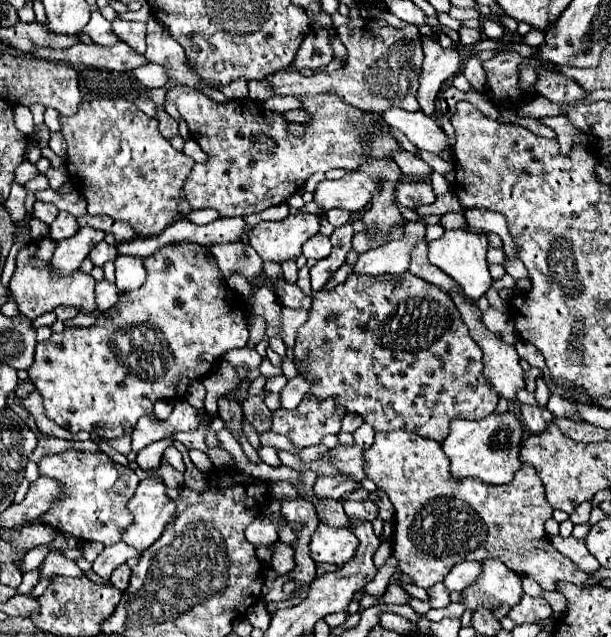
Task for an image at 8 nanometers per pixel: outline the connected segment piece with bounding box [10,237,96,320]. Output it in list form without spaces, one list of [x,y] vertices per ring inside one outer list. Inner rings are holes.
[[[51,237],[30,242],[28,246],[24,246],[18,252],[18,258],[16,258],[16,270],[10,280],[10,292],[20,306],[20,314],[24,314],[32,320],[58,306],[78,306],[80,312],[84,312],[84,314],[94,310],[96,280],[90,274],[76,270],[70,278],[50,278],[50,270],[46,270],[46,258],[50,258],[50,254],[54,254],[56,244],[57,241]]]

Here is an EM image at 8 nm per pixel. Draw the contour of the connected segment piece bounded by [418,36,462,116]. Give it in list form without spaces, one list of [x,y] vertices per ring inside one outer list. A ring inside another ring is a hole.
[[[420,36],[424,50],[424,64],[420,72],[420,88],[418,88],[418,104],[426,116],[435,112],[435,99],[442,82],[460,72],[462,58],[456,48],[442,48],[430,36]]]

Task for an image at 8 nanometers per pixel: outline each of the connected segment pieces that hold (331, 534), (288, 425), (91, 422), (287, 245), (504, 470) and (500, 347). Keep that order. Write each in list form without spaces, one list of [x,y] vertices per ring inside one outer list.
[[[320,522],[320,526],[316,528],[316,532],[312,534],[312,540],[310,540],[310,558],[314,562],[342,566],[344,562],[348,562],[354,556],[358,544],[360,542],[352,530],[330,528]]]
[[[304,398],[294,410],[272,412],[270,430],[288,436],[296,448],[306,448],[318,446],[328,434],[340,434],[342,418],[344,410],[334,404],[334,398]]]
[[[170,244],[144,258],[144,266],[148,272],[144,286],[120,294],[118,304],[100,314],[94,326],[66,328],[62,334],[52,334],[46,342],[36,344],[28,378],[44,398],[46,416],[68,432],[86,430],[92,436],[118,438],[126,430],[134,430],[142,416],[154,418],[152,404],[156,400],[184,396],[190,380],[206,376],[224,352],[244,348],[248,342],[248,306],[222,284],[216,260],[206,246]]]
[[[298,212],[288,214],[280,222],[260,222],[248,234],[250,246],[264,262],[284,262],[298,258],[302,244],[318,234],[320,218],[318,214]]]
[[[506,412],[502,416],[490,414],[478,422],[460,420],[460,418],[454,420],[450,424],[448,438],[440,446],[450,460],[452,478],[456,480],[478,478],[486,484],[498,486],[498,484],[512,482],[516,470],[522,466],[518,460],[520,438],[522,438],[522,426],[520,426],[518,416],[514,416],[512,412]]]
[[[452,292],[452,300],[454,300],[454,304],[458,306],[464,324],[466,324],[468,330],[470,330],[470,336],[474,338],[474,342],[476,342],[476,344],[480,346],[480,350],[484,352],[484,358],[482,358],[482,360],[484,360],[484,370],[482,370],[484,378],[490,380],[490,386],[496,390],[496,394],[498,394],[500,398],[504,398],[504,400],[508,400],[508,402],[516,400],[516,394],[524,388],[524,370],[522,370],[522,366],[518,364],[520,358],[518,358],[518,354],[516,354],[516,348],[514,348],[514,346],[508,346],[506,342],[502,342],[502,338],[500,338],[498,334],[492,334],[492,332],[482,324],[482,312],[474,306],[474,304],[476,304],[474,300],[466,298],[466,296],[460,294],[460,292]]]

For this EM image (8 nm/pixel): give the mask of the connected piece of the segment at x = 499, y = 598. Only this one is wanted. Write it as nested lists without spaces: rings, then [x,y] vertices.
[[[500,560],[482,562],[482,574],[462,592],[462,604],[466,610],[474,612],[476,608],[496,610],[500,604],[516,606],[522,598],[522,580]]]

